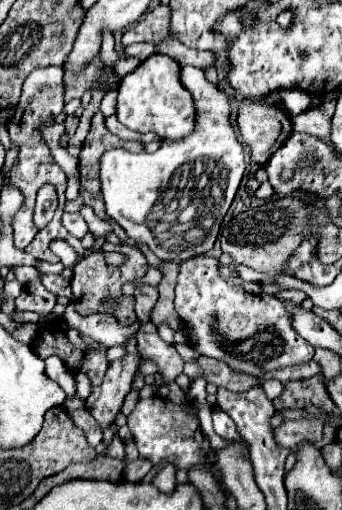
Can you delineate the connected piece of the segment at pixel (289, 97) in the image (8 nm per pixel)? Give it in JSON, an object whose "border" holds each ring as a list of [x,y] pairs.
{"border":[[[285,90],[281,94],[265,96],[265,100],[273,102],[273,104],[285,104],[285,110],[291,116],[297,116],[309,108],[309,94],[305,94],[301,90]]]}

